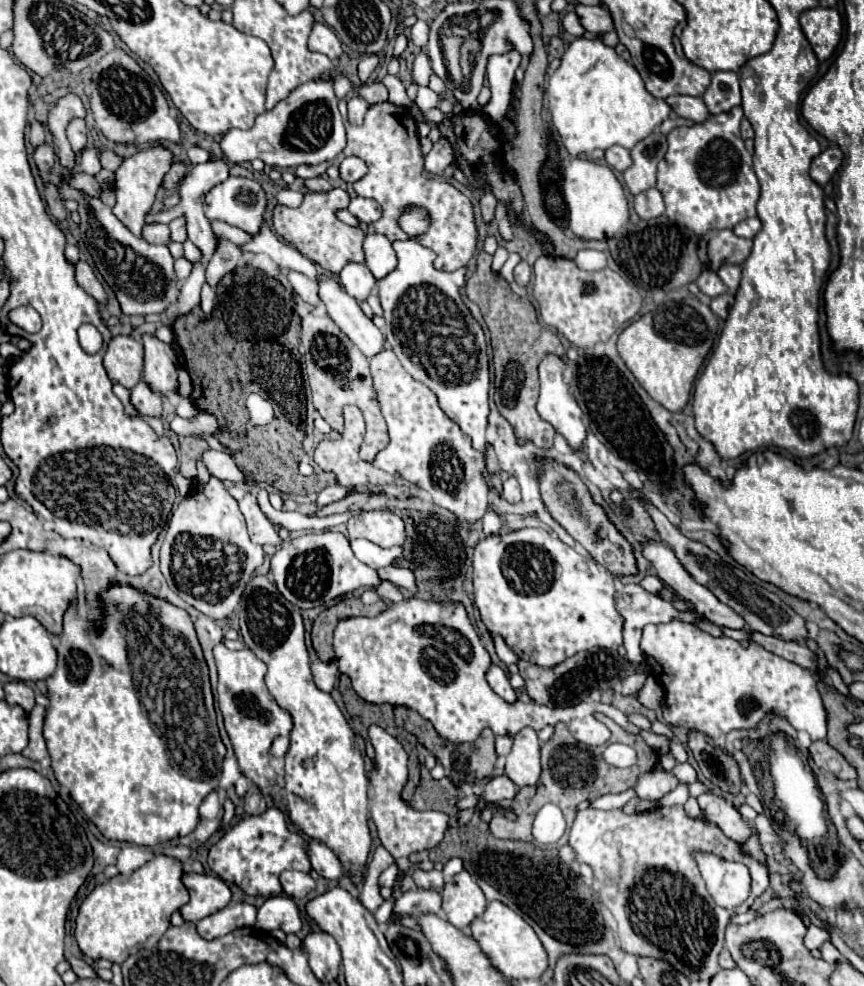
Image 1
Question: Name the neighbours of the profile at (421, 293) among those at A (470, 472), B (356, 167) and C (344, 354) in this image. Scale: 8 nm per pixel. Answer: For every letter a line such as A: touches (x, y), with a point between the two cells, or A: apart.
A: touches (435, 396)
B: apart
C: apart

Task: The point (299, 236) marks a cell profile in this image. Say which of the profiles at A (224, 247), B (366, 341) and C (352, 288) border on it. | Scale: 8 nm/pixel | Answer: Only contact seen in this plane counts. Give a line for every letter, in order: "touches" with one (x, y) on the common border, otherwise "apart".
A: apart
B: touches (329, 272)
C: touches (350, 262)

